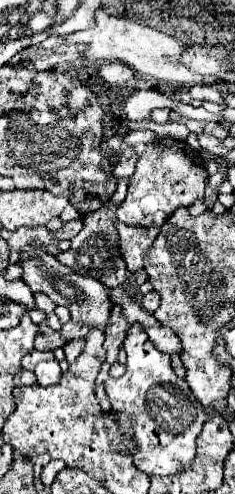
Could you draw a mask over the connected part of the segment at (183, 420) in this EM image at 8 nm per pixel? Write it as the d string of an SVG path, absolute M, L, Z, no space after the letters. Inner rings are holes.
M133 325L125 339L127 371L119 379L107 379L103 383L111 411L121 419L123 433L137 433L135 437L135 465L147 475L173 475L187 465L195 455L195 439L199 437L203 423L207 421L205 409L201 409L197 397L189 389L185 379L179 379L171 369L169 355L155 349L145 337L141 325Z

